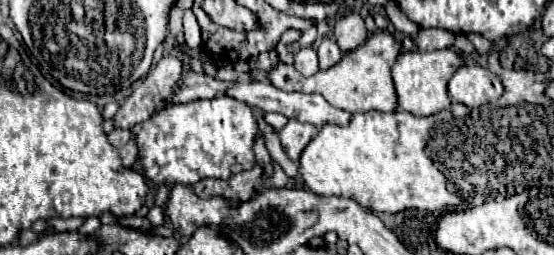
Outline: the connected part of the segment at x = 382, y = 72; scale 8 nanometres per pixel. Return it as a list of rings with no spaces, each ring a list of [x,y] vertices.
[[[386,31],[374,33],[362,47],[346,53],[338,65],[318,71],[314,77],[302,77],[294,65],[278,61],[274,69],[268,71],[268,79],[274,87],[282,91],[302,91],[302,93],[320,93],[330,105],[344,109],[348,113],[360,111],[396,111],[396,91],[390,75],[390,67],[400,53],[400,43]]]

